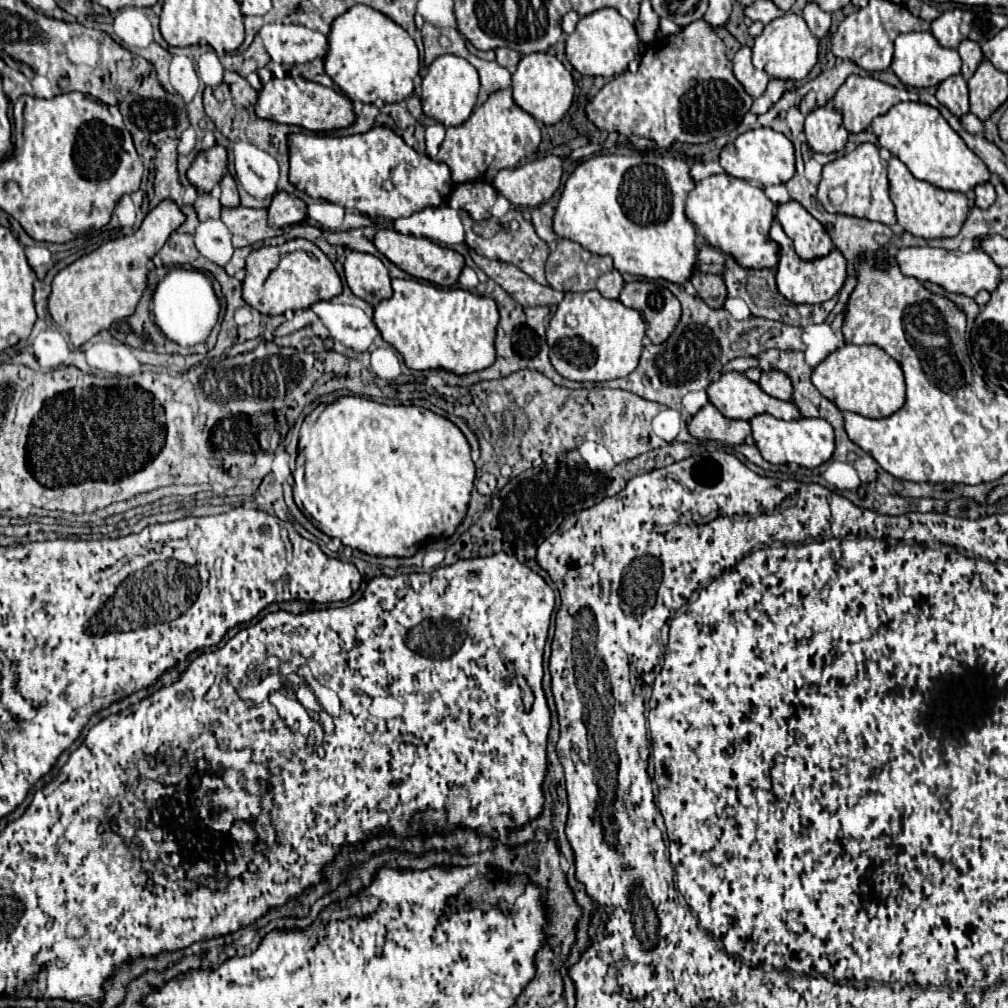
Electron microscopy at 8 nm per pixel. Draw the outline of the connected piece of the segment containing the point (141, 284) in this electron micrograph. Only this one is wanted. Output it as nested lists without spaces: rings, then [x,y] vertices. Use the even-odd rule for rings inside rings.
[[[161,201],[155,209],[151,209],[147,213],[147,217],[143,219],[141,227],[133,233],[133,235],[125,235],[119,239],[111,239],[107,243],[103,243],[99,249],[79,257],[75,263],[67,265],[65,269],[61,269],[55,279],[53,279],[53,291],[49,295],[49,313],[53,317],[53,321],[59,325],[59,329],[67,331],[71,343],[75,347],[81,347],[83,343],[87,343],[93,335],[97,335],[103,329],[109,329],[113,321],[131,317],[131,313],[135,313],[135,307],[147,287],[147,267],[145,263],[165,245],[167,237],[185,221],[185,215],[181,213],[181,209],[177,207],[177,203],[173,201]]]

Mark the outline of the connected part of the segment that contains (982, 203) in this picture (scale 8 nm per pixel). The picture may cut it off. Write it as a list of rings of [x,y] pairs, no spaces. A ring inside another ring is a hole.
[[[983,183],[983,185],[977,185],[975,187],[975,193],[977,193],[977,199],[975,199],[975,205],[981,207],[981,209],[987,209],[995,203],[995,189],[991,183]]]

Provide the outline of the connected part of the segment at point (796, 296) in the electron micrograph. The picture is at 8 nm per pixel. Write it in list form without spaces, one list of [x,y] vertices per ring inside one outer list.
[[[779,221],[773,223],[769,237],[781,245],[781,255],[779,255],[779,265],[777,265],[777,287],[783,293],[783,297],[787,297],[789,301],[795,301],[795,303],[811,305],[811,303],[823,303],[839,293],[839,289],[845,281],[845,259],[841,257],[841,253],[837,249],[833,249],[827,257],[821,257],[815,261],[803,261],[795,253],[791,239],[785,235]]]

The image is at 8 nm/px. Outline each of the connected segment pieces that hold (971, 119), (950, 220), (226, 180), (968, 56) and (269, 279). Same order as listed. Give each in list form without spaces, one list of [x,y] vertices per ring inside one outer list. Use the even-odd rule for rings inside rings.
[[[967,113],[967,115],[963,115],[961,119],[961,127],[967,131],[967,133],[971,133],[971,135],[977,135],[977,133],[983,133],[983,123],[973,115],[973,113]]]
[[[891,157],[889,161],[889,193],[897,211],[897,223],[915,237],[955,237],[961,231],[969,213],[969,203],[963,193],[945,191],[927,181],[915,179],[897,157]]]
[[[225,175],[221,181],[221,205],[223,207],[239,207],[237,183],[231,175]]]
[[[963,39],[957,51],[959,51],[961,59],[963,59],[961,75],[963,75],[965,79],[971,79],[971,75],[973,75],[975,69],[977,69],[977,65],[983,61],[983,51],[981,51],[979,43],[969,41],[969,39]]]
[[[291,239],[277,247],[259,247],[247,257],[243,299],[265,315],[283,315],[287,309],[307,309],[315,301],[341,295],[343,285],[329,257],[307,239]]]

